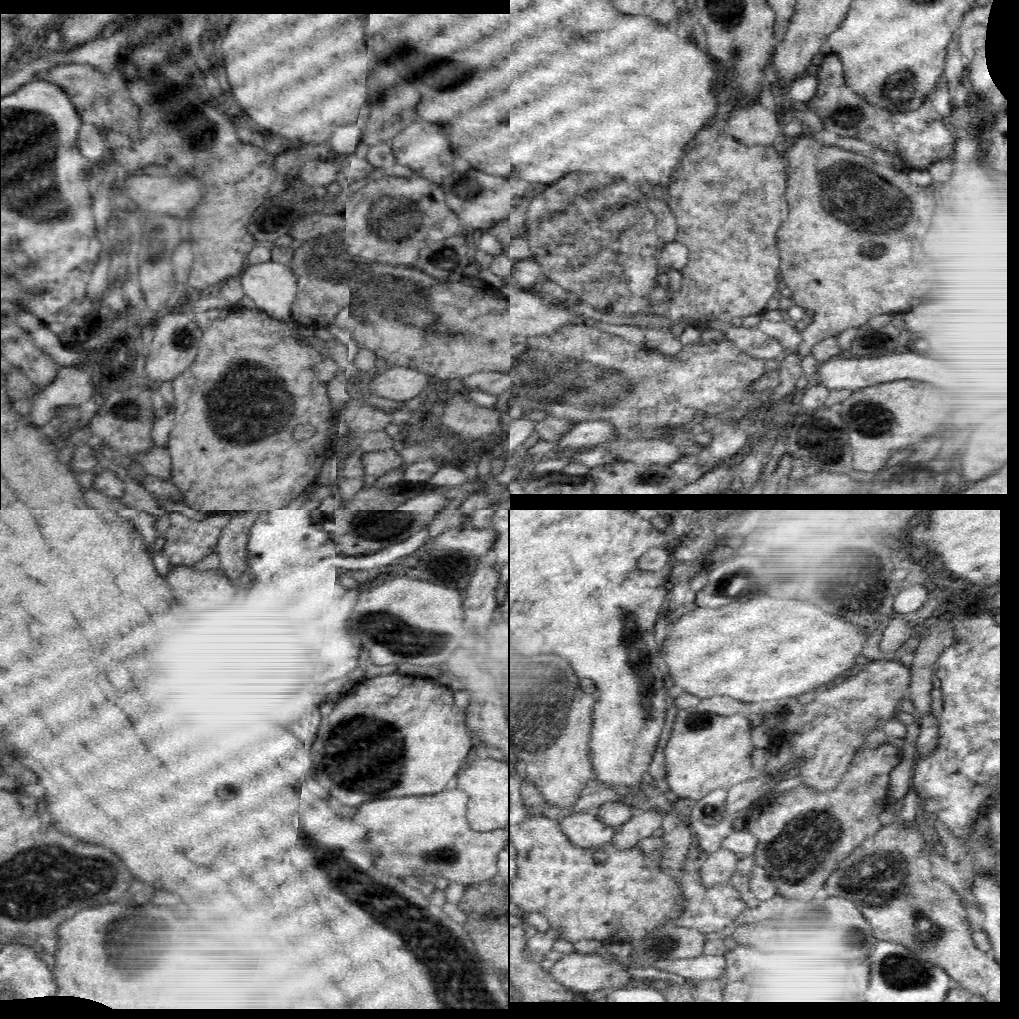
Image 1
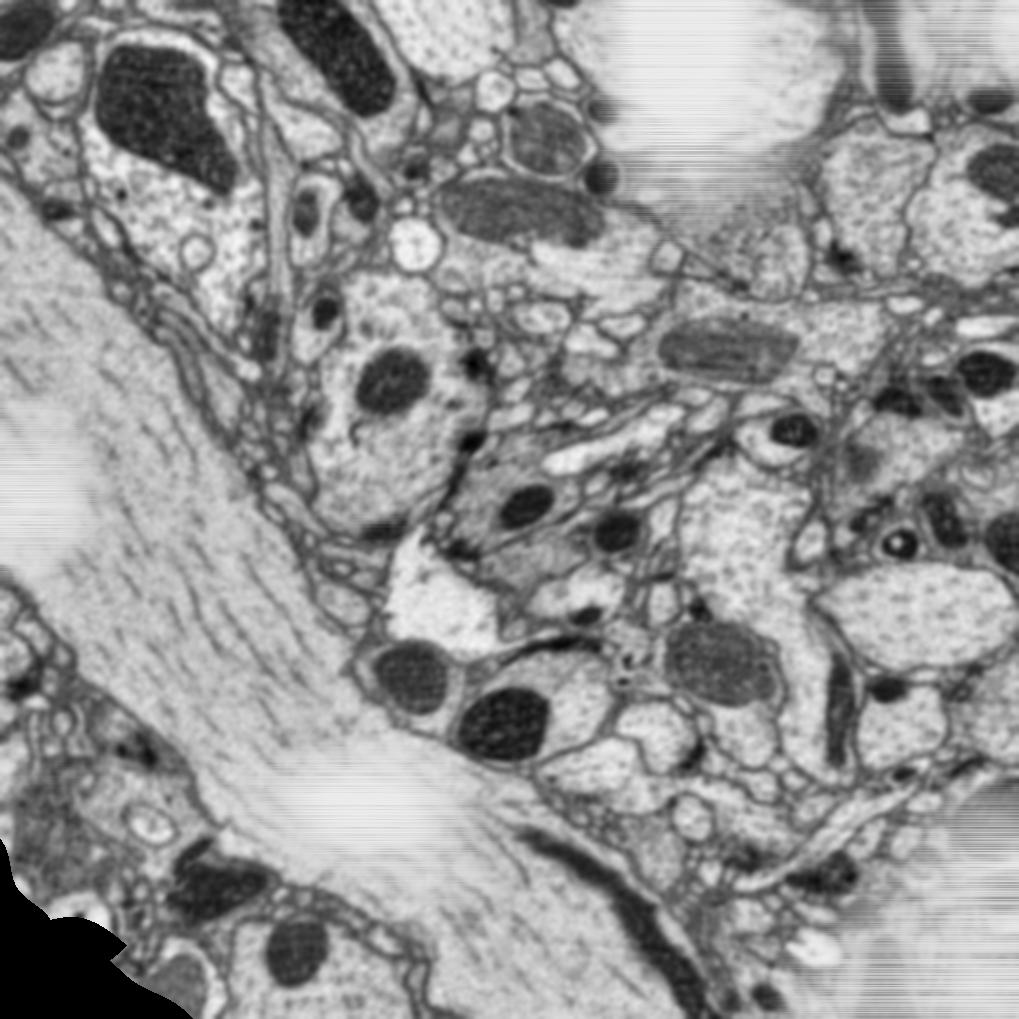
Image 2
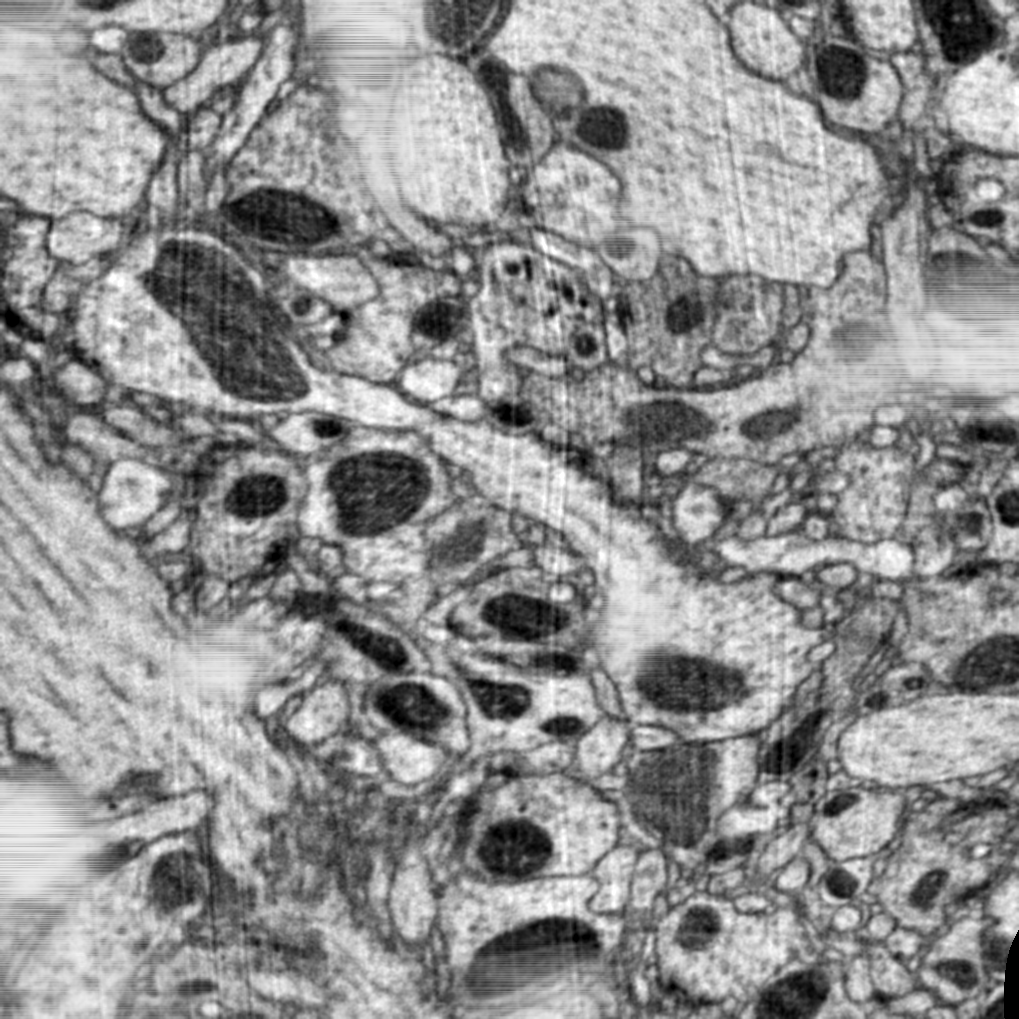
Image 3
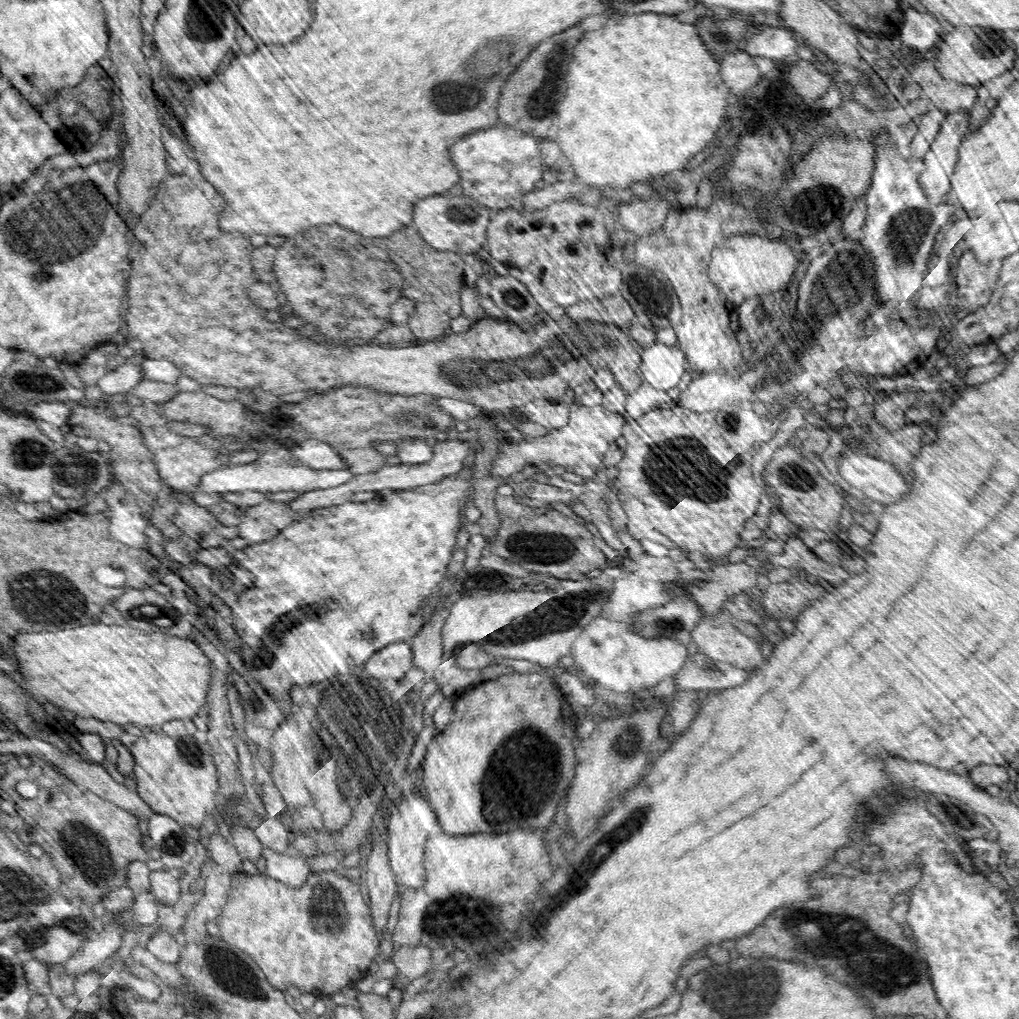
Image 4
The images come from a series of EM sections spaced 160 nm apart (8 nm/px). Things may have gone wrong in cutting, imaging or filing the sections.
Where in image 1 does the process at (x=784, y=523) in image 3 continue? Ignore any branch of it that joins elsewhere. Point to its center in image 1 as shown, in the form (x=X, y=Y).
(x=586, y=434)

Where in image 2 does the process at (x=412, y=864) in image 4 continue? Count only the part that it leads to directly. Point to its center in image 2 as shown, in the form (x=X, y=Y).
(x=666, y=734)

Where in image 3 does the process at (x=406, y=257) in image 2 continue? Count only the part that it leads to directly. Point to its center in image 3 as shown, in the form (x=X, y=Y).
(x=432, y=380)

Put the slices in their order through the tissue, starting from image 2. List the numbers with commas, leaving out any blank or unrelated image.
2, 1, 4, 3

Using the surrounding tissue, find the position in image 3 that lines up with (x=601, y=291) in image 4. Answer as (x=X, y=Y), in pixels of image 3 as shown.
(x=498, y=318)

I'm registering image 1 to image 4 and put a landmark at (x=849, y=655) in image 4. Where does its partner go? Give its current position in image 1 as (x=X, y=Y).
(x=88, y=579)

